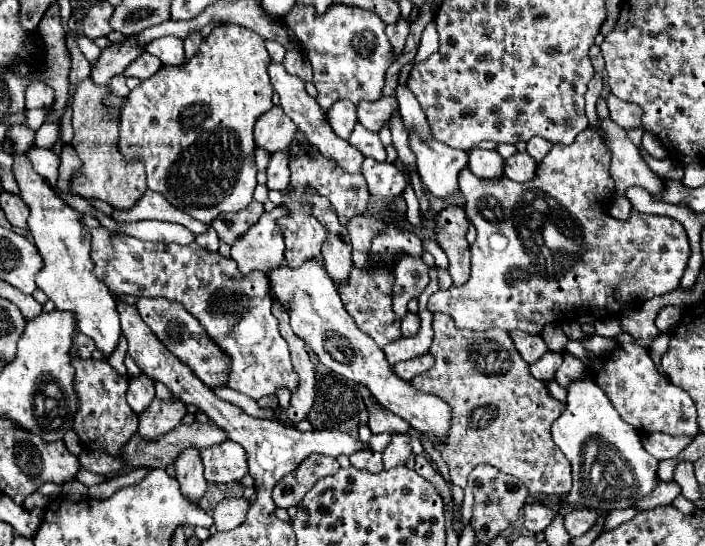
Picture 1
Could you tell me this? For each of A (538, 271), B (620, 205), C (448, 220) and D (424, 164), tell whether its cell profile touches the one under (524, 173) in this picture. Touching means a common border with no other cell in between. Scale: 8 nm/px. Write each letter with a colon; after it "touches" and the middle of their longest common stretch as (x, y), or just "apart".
A: touches (525, 180)
B: apart
C: apart
D: apart

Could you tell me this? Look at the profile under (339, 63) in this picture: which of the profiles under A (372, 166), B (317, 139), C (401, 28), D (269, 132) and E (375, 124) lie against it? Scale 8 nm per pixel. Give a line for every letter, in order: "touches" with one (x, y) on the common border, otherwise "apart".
A: apart
B: touches (319, 105)
C: touches (390, 43)
D: apart
E: touches (368, 100)

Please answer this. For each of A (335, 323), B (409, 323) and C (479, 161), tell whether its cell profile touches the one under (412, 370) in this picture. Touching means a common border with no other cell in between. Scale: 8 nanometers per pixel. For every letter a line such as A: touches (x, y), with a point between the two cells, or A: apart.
A: touches (399, 376)
B: apart
C: apart

